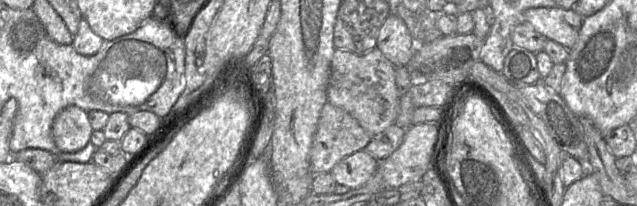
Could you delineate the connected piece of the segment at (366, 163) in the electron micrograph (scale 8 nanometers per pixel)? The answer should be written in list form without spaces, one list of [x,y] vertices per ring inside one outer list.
[[[359,150],[339,161],[330,171],[337,184],[355,189],[367,183],[377,172],[379,161],[365,150]]]

